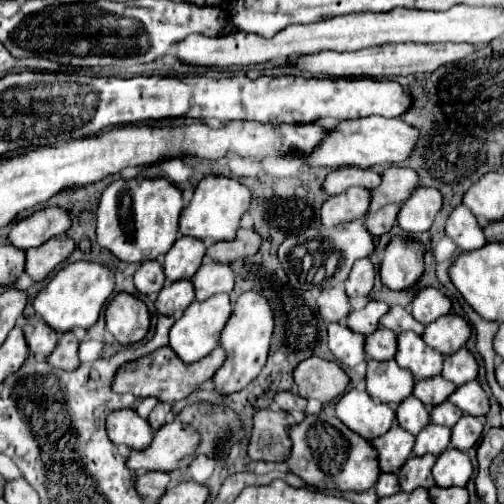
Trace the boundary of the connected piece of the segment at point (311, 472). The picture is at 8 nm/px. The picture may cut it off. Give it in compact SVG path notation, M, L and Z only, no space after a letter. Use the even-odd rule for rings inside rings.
M324 412L306 416L300 424L288 428L288 436L292 440L292 452L286 458L288 470L300 476L308 486L314 488L336 488L336 490L368 490L376 484L376 476L380 476L380 468L376 464L376 450L368 440L356 436L348 426L340 424L336 416L326 416ZM306 458L308 464L302 470L298 460Z

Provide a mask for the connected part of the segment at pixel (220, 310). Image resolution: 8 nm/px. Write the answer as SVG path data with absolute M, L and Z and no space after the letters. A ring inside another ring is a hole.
M220 294L220 296L212 296L204 302L192 302L182 318L178 318L174 322L174 326L170 328L170 348L176 352L176 356L182 362L196 362L204 356L208 356L208 352L212 352L218 346L218 338L220 338L220 330L224 328L228 316L230 316L232 308L230 308L230 298L228 294Z

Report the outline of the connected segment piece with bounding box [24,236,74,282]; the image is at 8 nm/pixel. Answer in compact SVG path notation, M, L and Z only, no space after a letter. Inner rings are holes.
M68 236L62 238L50 238L46 244L38 246L38 248L30 248L26 250L26 266L24 272L40 282L44 280L60 262L64 262L70 252L74 250L74 240L70 240Z

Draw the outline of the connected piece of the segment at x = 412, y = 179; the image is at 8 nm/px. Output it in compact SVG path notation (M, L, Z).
M388 166L382 174L382 182L370 190L370 208L382 208L384 204L400 204L418 186L418 176L412 168Z

